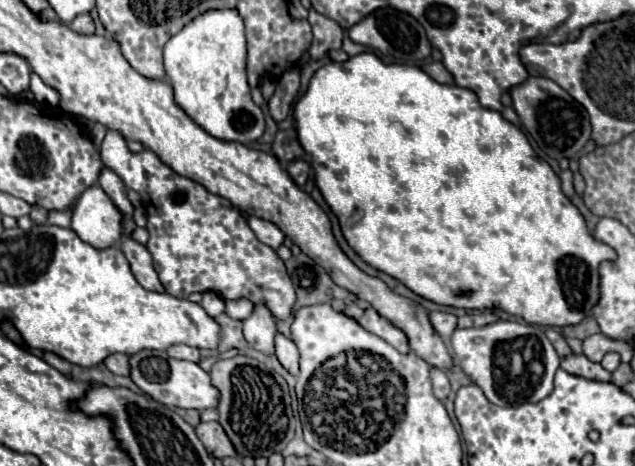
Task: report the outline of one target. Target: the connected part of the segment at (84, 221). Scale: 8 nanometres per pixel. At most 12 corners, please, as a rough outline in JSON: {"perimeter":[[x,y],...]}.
{"perimeter":[[96,184],[70,228],[102,250],[120,242],[122,214]]}

